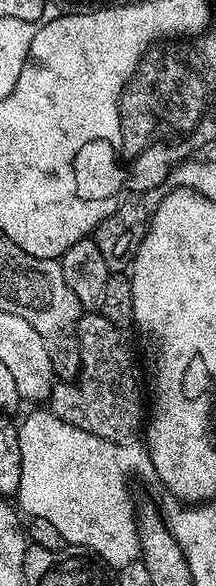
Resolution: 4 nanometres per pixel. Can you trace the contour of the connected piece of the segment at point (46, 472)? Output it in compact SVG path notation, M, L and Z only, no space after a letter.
M48 409L33 411L19 423L17 440L21 472L16 506L26 516L51 521L66 544L96 555L110 569L134 562L137 511L129 492L129 474L143 463L142 448L95 437L67 425Z

